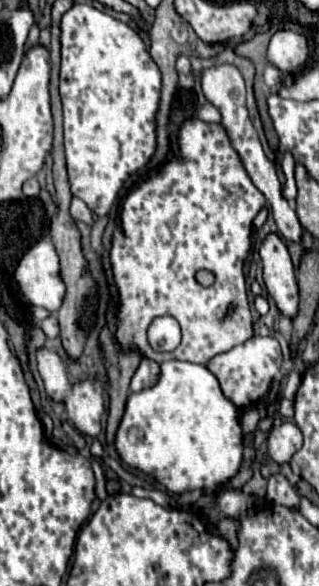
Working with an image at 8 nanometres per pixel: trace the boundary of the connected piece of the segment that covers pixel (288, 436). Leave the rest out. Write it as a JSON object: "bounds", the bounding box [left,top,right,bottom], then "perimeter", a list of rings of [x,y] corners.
{"bounds":[267,420,303,464],"perimeter":[[[285,420],[281,426],[271,428],[267,438],[267,452],[275,462],[285,464],[301,448],[301,444],[303,444],[301,430],[297,428],[295,422]]]}

